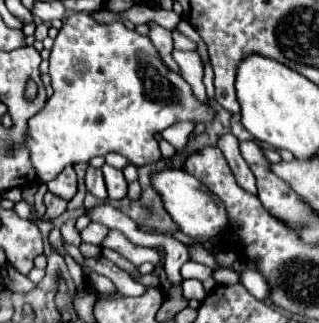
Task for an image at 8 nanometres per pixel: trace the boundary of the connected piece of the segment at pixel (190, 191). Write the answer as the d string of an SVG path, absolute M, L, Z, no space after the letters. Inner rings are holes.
M164 170L164 172L158 172L158 174L152 174L152 184L160 192L164 208L174 218L180 232L184 232L192 240L196 240L196 242L216 240L220 236L220 232L226 228L228 218L226 218L224 204L216 196L212 196L202 186L202 182L198 178L194 178L192 174L182 172L182 170Z

